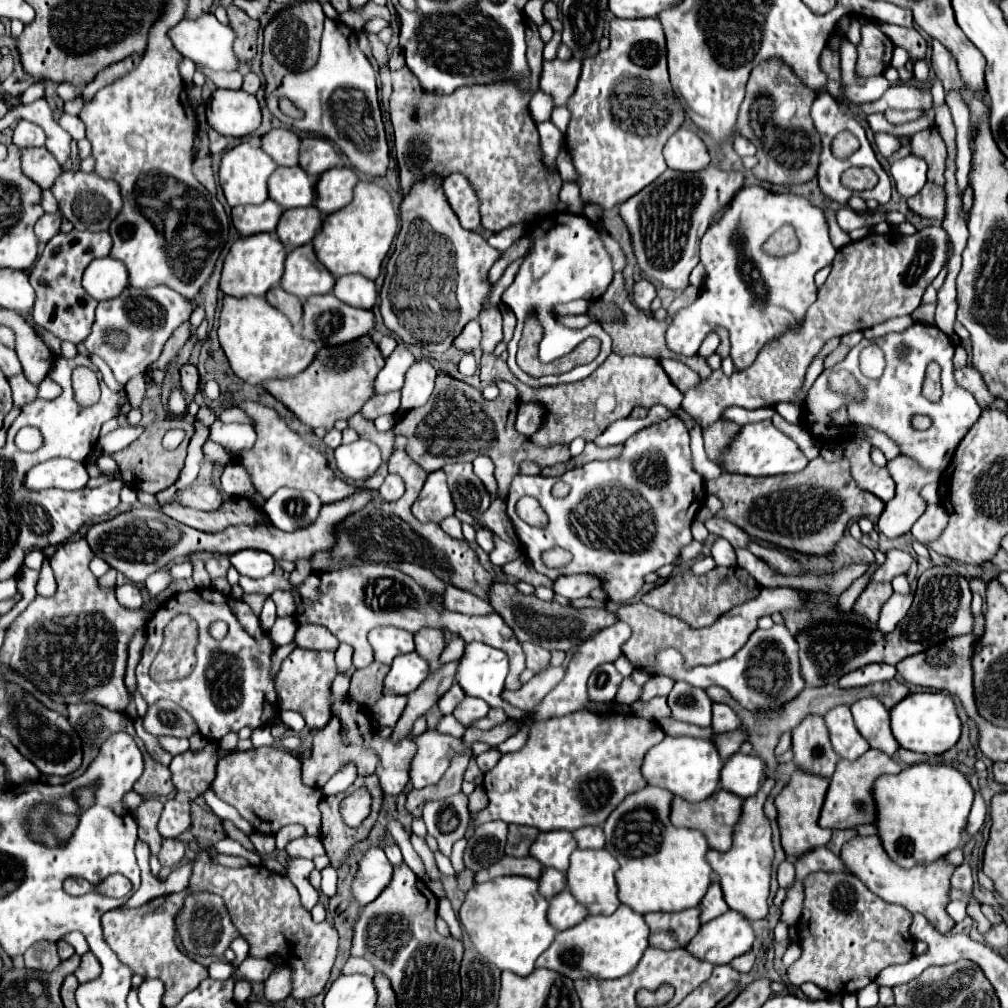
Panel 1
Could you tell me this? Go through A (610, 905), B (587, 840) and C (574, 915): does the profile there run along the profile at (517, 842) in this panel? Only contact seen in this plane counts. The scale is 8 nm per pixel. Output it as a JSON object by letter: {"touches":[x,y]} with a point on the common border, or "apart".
{"A":"apart","B":"apart","C":"apart"}

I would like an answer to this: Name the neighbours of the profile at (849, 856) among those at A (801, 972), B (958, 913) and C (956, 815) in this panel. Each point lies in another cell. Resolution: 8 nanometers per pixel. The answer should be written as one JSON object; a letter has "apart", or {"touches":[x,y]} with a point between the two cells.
{"A":{"touches":[880,896]},"B":{"touches":[949,914]},"C":{"touches":[900,864]}}

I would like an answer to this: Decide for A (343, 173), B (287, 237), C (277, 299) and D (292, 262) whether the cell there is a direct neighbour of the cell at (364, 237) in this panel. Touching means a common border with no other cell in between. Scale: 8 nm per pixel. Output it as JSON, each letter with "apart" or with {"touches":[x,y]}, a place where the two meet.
{"A":{"touches":[348,204]},"B":{"touches":[318,230]},"C":"apart","D":{"touches":[322,262]}}

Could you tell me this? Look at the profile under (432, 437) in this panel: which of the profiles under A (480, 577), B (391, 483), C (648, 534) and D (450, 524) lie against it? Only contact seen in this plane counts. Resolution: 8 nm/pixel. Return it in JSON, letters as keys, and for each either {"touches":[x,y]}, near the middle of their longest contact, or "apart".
{"A":{"touches":[411,457]},"B":"apart","C":{"touches":[510,483]},"D":"apart"}

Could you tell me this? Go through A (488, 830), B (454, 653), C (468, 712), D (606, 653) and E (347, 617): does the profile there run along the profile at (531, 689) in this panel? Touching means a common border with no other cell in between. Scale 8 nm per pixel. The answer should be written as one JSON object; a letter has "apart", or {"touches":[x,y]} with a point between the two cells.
{"A":"apart","B":"apart","C":"apart","D":{"touches":[549,691]},"E":{"touches":[513,689]}}

